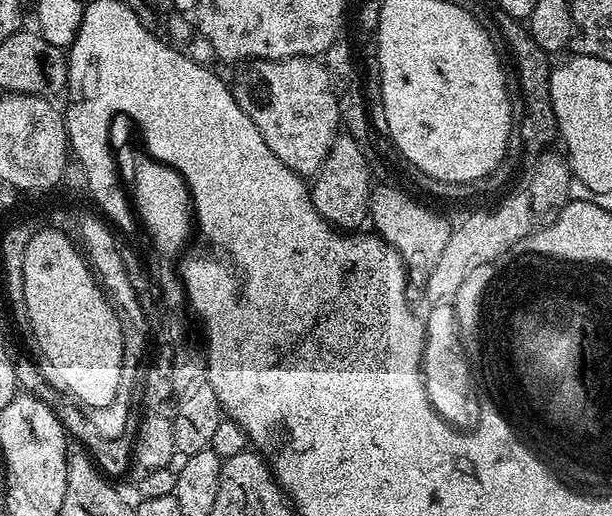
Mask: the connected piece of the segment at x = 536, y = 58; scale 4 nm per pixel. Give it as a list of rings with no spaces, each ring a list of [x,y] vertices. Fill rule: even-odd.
[[[501,17],[500,34],[508,41],[508,50],[516,61],[516,78],[520,81],[520,94],[524,97],[524,119],[518,122],[518,142],[528,150],[544,152],[549,149],[552,141],[558,138],[557,124],[554,114],[554,104],[551,103],[550,82],[553,63],[550,56],[534,40],[527,25],[523,21]]]

